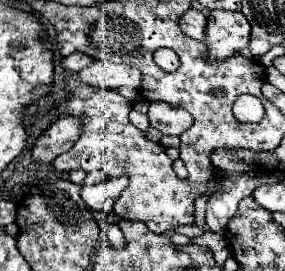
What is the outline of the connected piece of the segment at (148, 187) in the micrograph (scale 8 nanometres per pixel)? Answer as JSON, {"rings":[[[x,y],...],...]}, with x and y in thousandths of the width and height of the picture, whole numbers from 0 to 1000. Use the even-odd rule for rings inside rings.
{"rings":[[[284,310],[263,347],[207,391],[214,421],[291,428],[291,494],[263,539],[207,568],[186,590],[193,627],[354,627],[375,657],[425,649],[432,627],[453,627],[453,686],[432,701],[432,768],[404,768],[425,804],[509,819],[516,841],[544,863],[614,849],[621,834],[684,827],[677,745],[726,708],[726,679],[670,686],[670,672],[628,664],[607,635],[607,590],[579,568],[579,546],[558,524],[523,517],[488,472],[453,450],[460,376],[432,362],[411,332],[361,332]],[[656,686],[670,686],[670,723],[656,731]]]}

